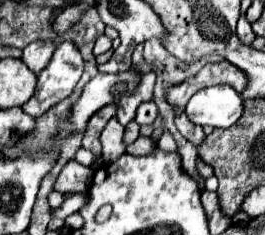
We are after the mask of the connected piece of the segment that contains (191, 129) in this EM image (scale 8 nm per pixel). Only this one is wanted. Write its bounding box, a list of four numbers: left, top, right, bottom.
[175,114,205,146]

